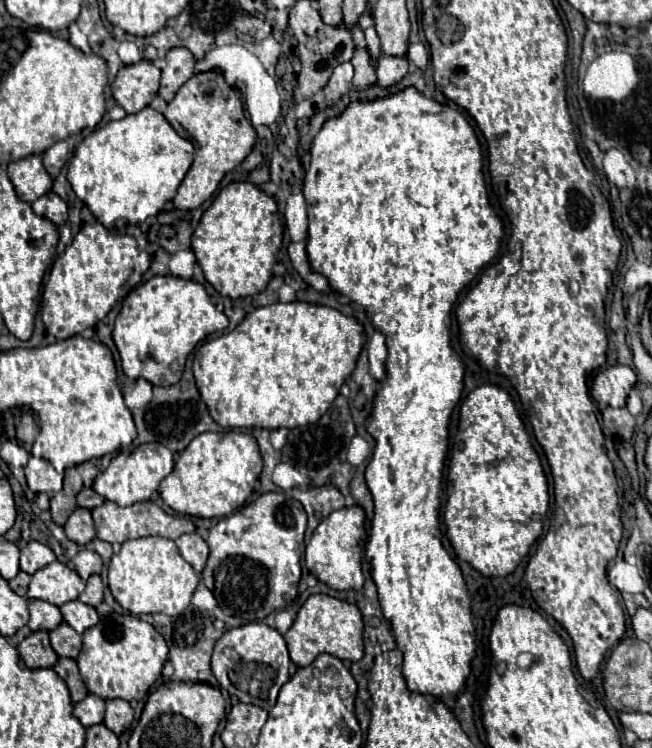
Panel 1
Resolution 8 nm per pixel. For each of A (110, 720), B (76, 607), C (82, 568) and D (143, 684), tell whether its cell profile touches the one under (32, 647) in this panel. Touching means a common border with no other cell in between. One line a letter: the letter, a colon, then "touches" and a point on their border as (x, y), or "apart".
A: apart
B: apart
C: apart
D: apart

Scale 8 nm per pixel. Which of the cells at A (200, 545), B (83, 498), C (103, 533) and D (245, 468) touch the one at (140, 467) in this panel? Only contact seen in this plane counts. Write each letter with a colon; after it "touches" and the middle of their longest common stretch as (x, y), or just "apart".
A: apart
B: touches (98, 492)
C: touches (127, 505)
D: touches (168, 474)

